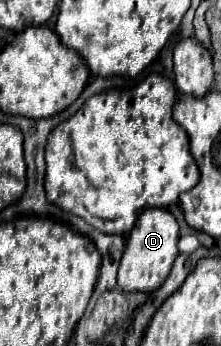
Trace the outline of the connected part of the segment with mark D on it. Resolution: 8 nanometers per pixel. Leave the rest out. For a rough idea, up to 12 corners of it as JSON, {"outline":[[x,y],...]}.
{"outline":[[147,208],[121,258],[117,286],[153,292],[177,258],[179,226]]}

